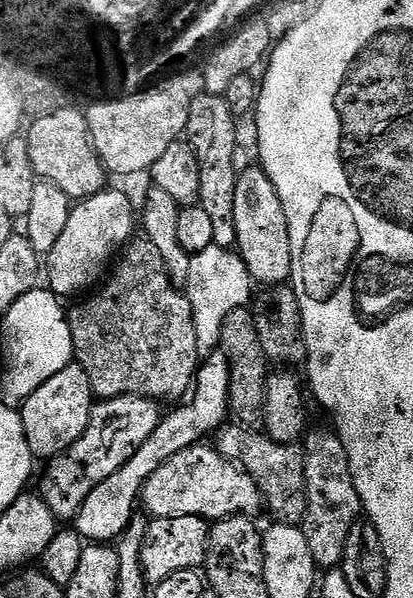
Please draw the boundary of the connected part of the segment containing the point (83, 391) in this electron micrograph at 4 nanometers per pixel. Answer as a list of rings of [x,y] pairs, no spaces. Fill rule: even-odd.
[[[71,363],[59,371],[59,375],[51,375],[51,379],[47,379],[47,383],[30,395],[19,409],[25,438],[34,458],[52,459],[67,452],[84,435],[89,418],[93,416],[94,404],[93,388],[80,365]]]

